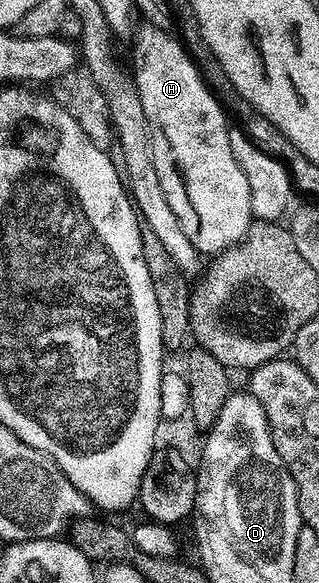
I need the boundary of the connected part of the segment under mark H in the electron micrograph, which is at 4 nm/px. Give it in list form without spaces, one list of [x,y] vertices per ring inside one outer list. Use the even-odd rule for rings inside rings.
[[[150,26],[136,31],[133,73],[137,94],[141,94],[149,121],[153,167],[187,244],[199,252],[218,254],[242,240],[252,226],[249,181],[229,147],[224,105],[208,88],[191,53],[171,34],[166,28]]]

